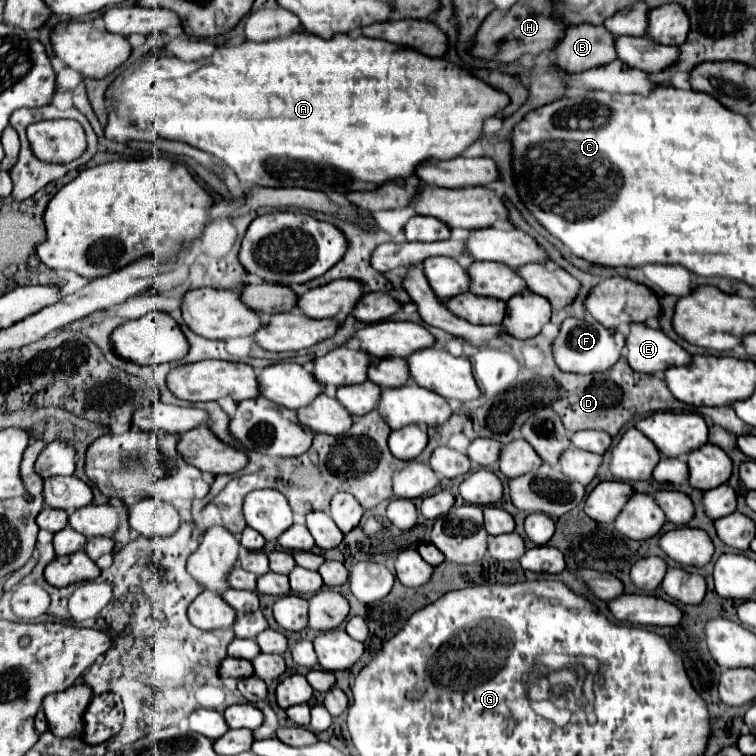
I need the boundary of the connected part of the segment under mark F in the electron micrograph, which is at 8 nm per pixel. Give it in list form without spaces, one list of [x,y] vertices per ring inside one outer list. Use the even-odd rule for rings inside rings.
[[[568,317],[562,321],[560,333],[552,343],[552,355],[562,371],[572,371],[572,373],[596,373],[610,369],[618,359],[620,351],[624,347],[624,335],[618,329],[606,329],[598,321],[584,317],[582,321],[576,317]]]

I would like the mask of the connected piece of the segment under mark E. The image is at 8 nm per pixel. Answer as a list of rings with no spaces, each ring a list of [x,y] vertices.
[[[644,323],[630,325],[626,337],[628,363],[634,371],[642,373],[662,373],[668,367],[688,365],[692,357],[660,329],[652,329]]]

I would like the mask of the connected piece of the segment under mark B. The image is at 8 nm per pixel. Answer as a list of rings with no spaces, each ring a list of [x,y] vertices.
[[[602,25],[566,27],[562,39],[554,45],[554,63],[566,73],[578,73],[606,65],[616,59],[612,35]]]

